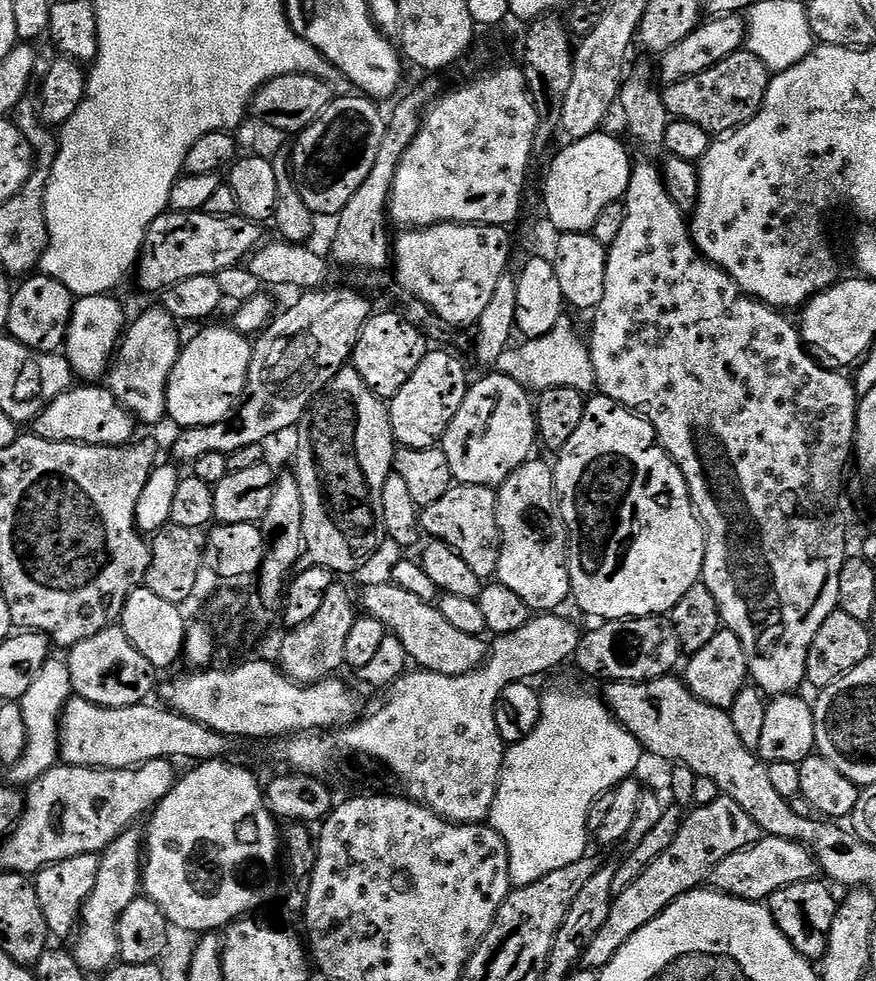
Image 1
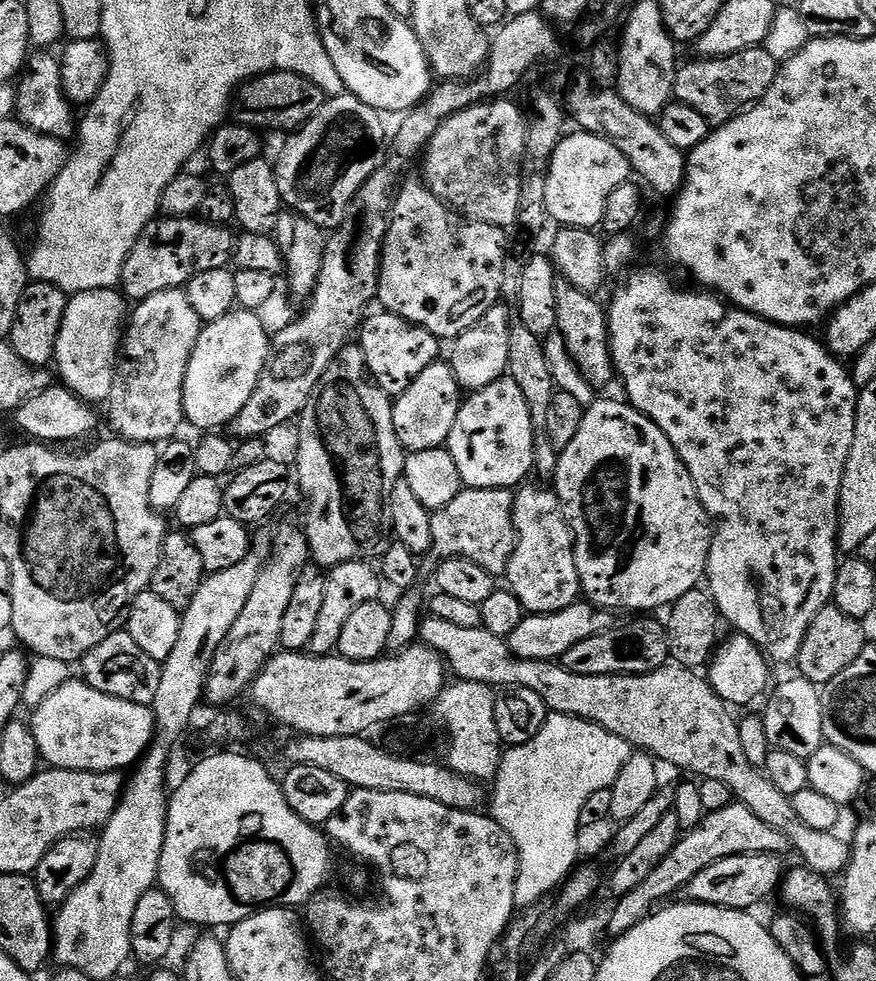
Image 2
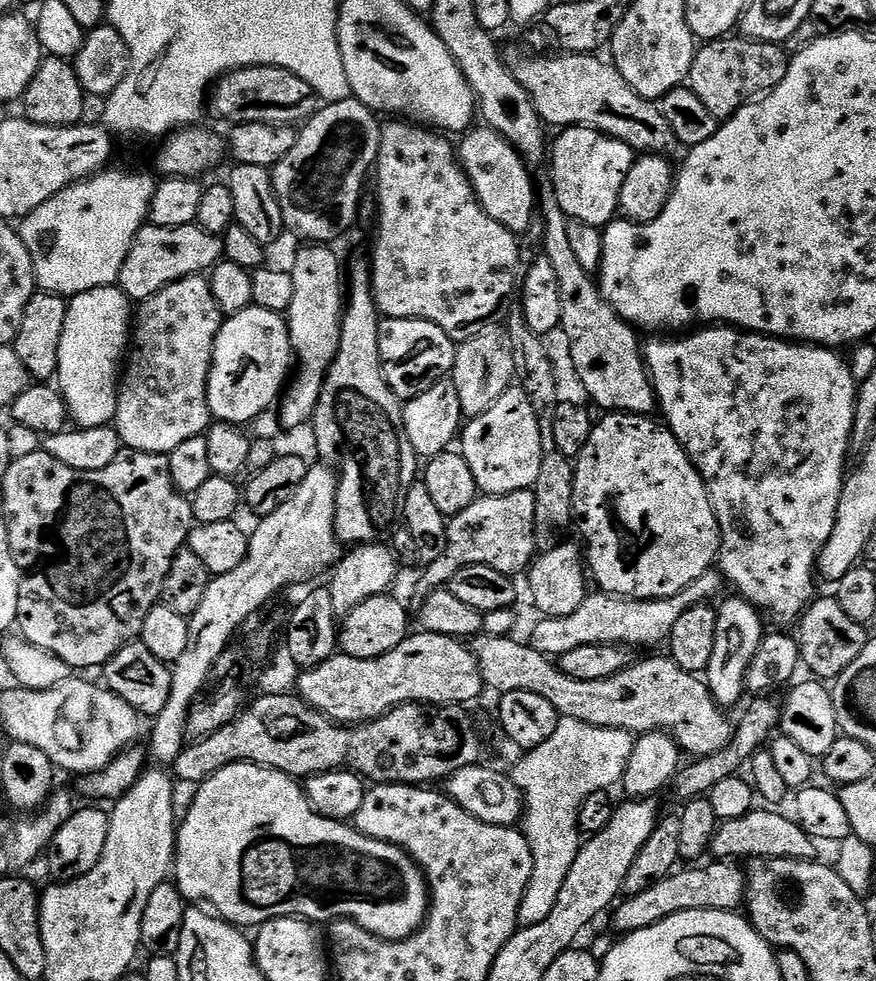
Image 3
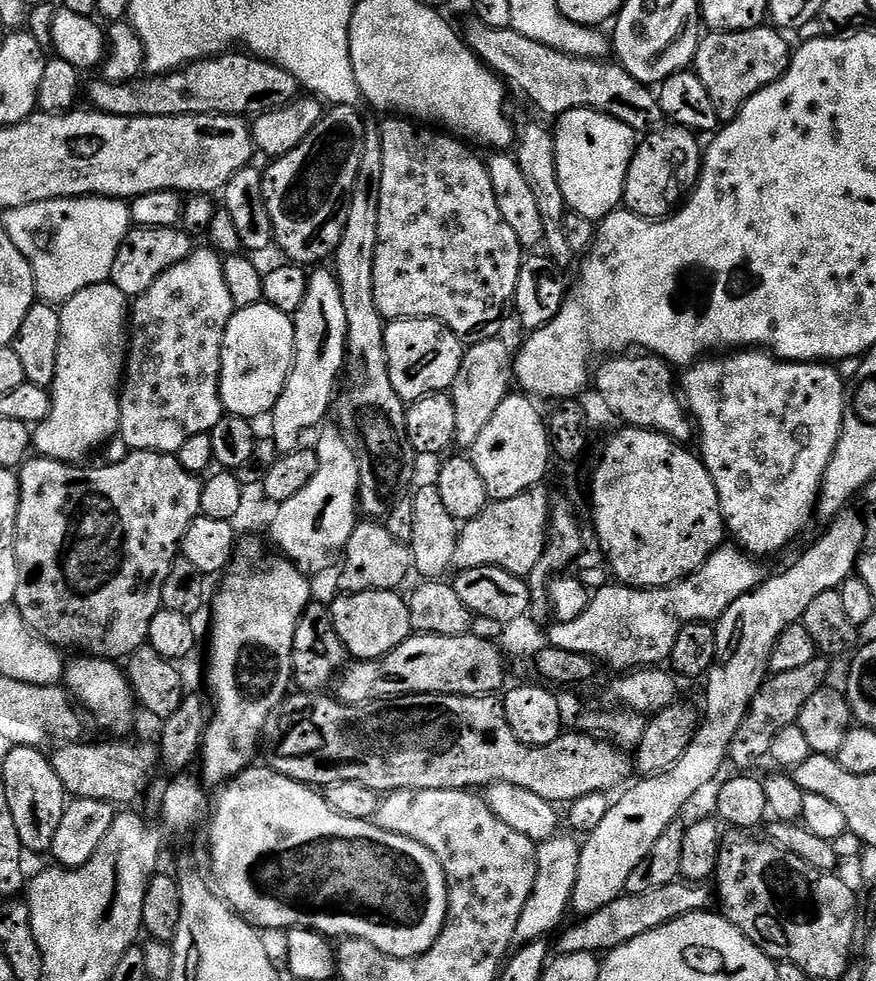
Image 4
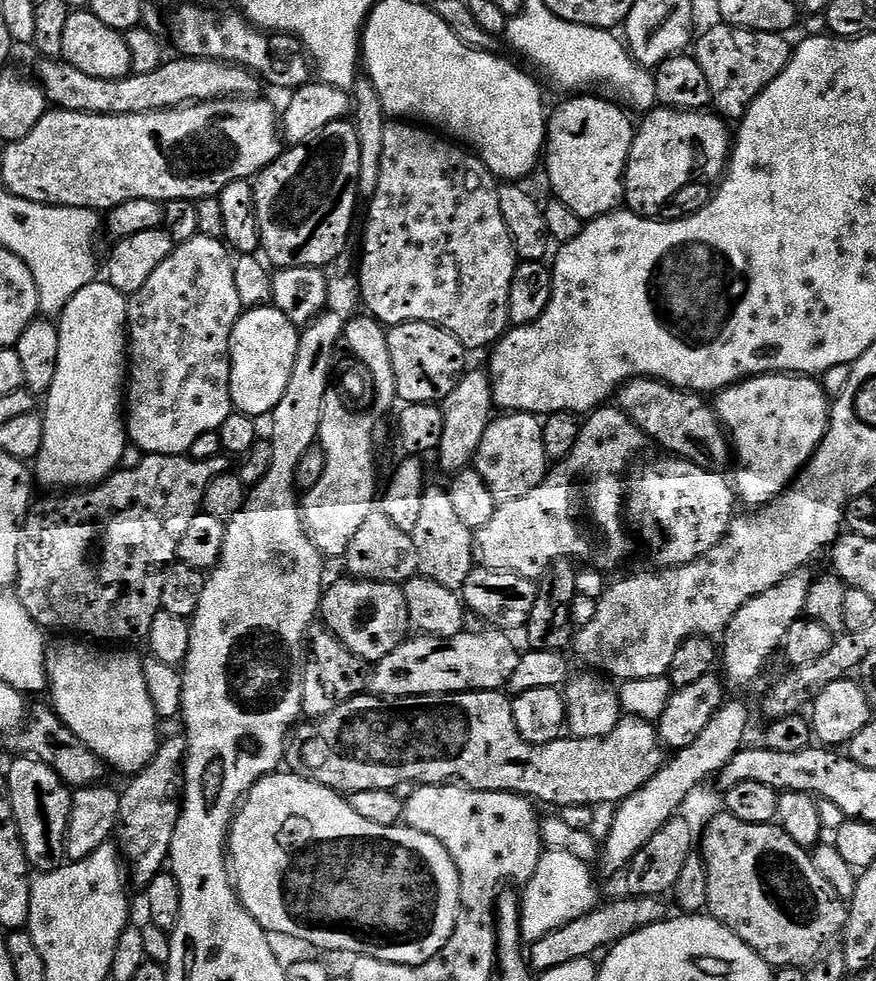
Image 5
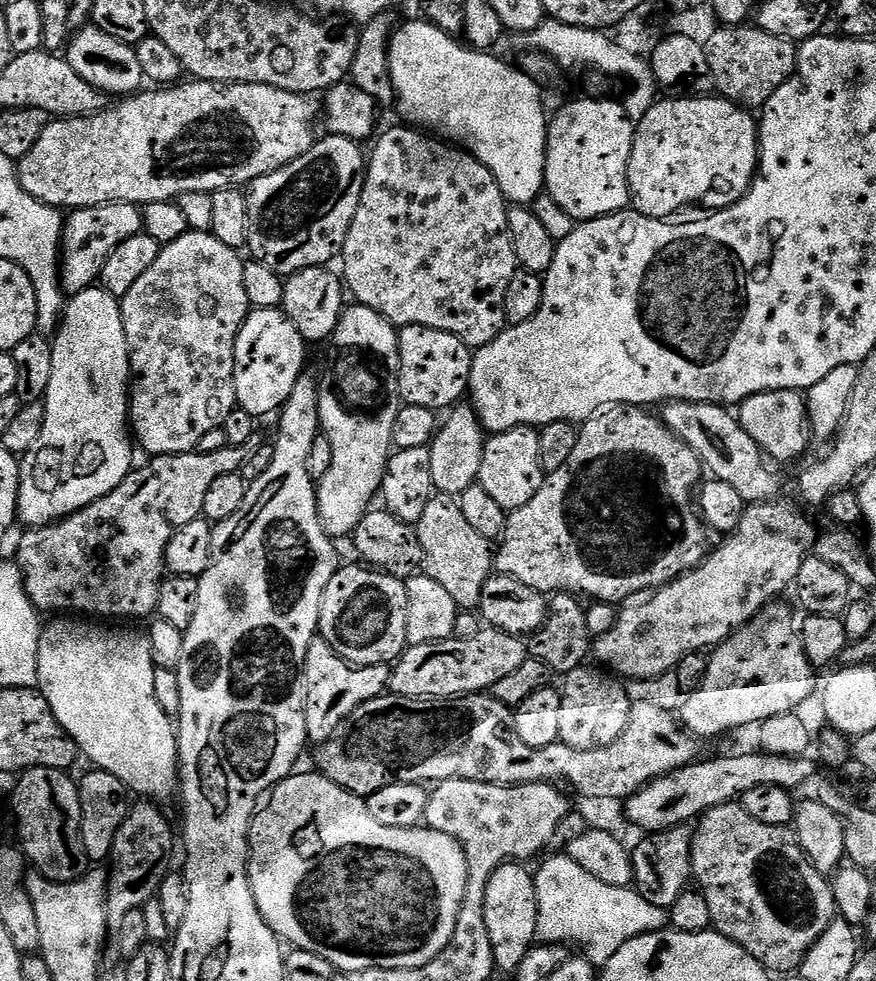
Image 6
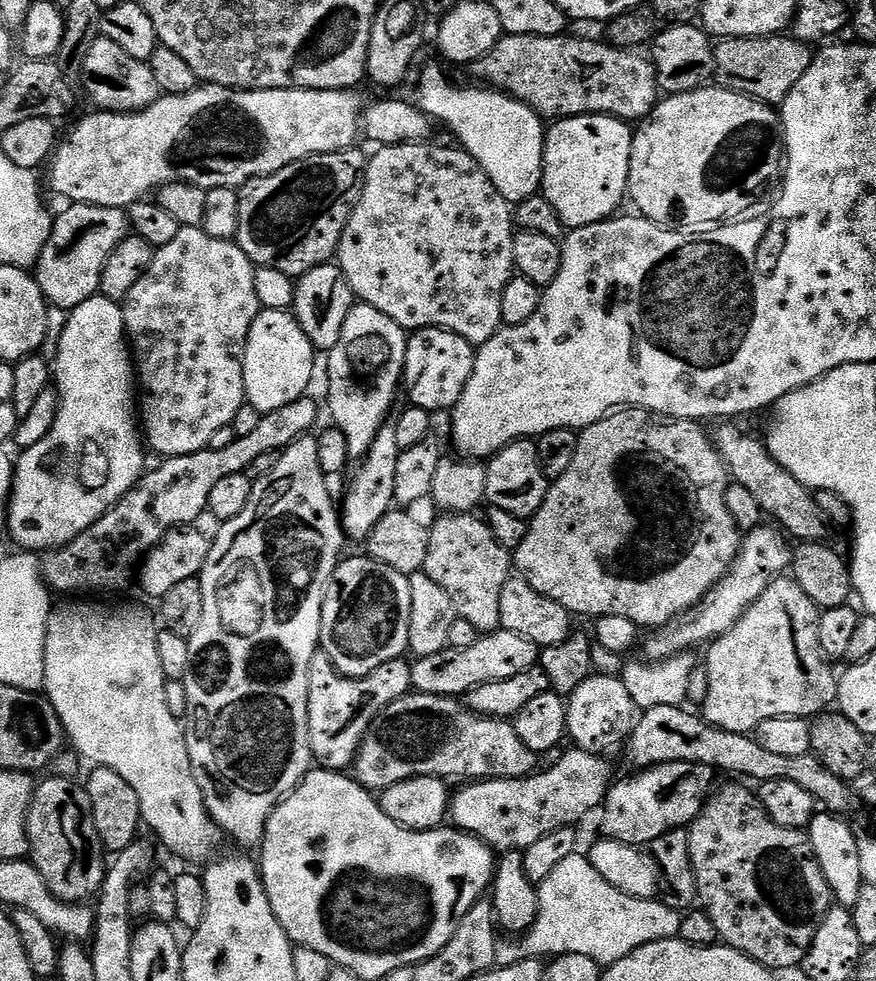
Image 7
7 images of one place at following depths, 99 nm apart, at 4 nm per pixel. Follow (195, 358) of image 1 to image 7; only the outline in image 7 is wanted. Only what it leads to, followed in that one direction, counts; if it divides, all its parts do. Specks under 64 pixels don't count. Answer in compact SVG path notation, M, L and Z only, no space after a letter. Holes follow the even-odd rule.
M261 310L250 326L244 351L244 395L247 403L260 413L290 406L309 391L312 375L316 372L316 347L306 338L306 330L296 321L291 311Z

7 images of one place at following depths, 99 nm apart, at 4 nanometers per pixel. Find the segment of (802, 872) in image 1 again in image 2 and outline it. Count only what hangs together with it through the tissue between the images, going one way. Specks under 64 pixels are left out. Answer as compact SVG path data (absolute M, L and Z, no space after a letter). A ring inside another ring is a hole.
M738 854L734 858L722 858L722 862L714 862L714 866L706 866L701 870L682 890L685 901L694 904L709 904L710 906L722 906L723 908L739 908L741 910L755 909L755 904L760 904L771 892L779 889L785 875L783 859L780 856L770 854Z

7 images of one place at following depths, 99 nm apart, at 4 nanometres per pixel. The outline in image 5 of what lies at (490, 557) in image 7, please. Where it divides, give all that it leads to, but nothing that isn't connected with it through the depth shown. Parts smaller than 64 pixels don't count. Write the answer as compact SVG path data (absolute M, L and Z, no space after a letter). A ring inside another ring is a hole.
M425 487L422 510L418 514L418 526L414 526L411 534L414 546L418 546L419 575L438 582L438 586L446 586L453 590L463 589L472 569L478 564L474 533L458 519L447 487Z

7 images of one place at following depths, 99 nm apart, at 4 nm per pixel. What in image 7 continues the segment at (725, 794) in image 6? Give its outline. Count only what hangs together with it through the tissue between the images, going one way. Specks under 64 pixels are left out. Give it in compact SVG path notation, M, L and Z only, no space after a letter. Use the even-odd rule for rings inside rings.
M655 764L653 768L640 770L632 775L636 776L628 776L625 780L617 779L608 789L602 805L603 835L609 840L637 846L647 846L654 842L654 838L670 830L691 825L714 788L714 770L705 764Z

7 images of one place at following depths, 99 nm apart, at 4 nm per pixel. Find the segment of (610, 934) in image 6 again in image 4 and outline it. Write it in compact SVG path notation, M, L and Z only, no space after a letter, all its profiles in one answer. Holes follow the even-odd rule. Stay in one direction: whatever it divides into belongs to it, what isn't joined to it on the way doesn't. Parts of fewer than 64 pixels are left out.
M557 834L550 840L543 841L536 849L536 881L534 882L534 890L530 894L530 898L526 902L526 906L522 910L522 914L518 918L518 930L516 931L515 943L523 946L532 944L535 940L545 939L560 923L564 920L564 915L569 915L570 905L572 903L572 891L574 890L574 882L578 874L578 858L580 857L581 845L578 843L577 837L572 834Z

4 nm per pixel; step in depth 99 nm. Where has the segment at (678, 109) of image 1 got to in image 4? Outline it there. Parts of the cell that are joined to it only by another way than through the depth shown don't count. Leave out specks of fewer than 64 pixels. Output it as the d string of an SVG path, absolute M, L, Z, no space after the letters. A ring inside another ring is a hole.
M761 26L754 30L738 30L737 32L709 31L701 35L694 61L694 71L698 78L702 78L702 86L706 86L706 91L710 94L710 102L714 102L717 121L727 122L735 118L746 106L746 102L754 98L754 94L766 90L766 86L778 82L778 78L786 74L792 61L794 48L793 45L788 45L788 40L784 36L787 35L783 31L772 26Z

